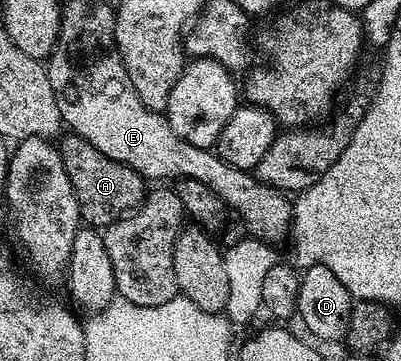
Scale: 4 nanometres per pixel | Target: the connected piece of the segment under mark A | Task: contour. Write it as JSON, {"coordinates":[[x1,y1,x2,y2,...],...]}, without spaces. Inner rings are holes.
{"coordinates":[[72,133,66,134,57,148,77,198,80,220,84,224,106,227,118,217,125,217,131,210,139,208,145,196,145,179,133,171,133,167,125,167,125,163,109,159,109,155,101,155,101,151,97,151,97,147,93,147,88,140]]}

